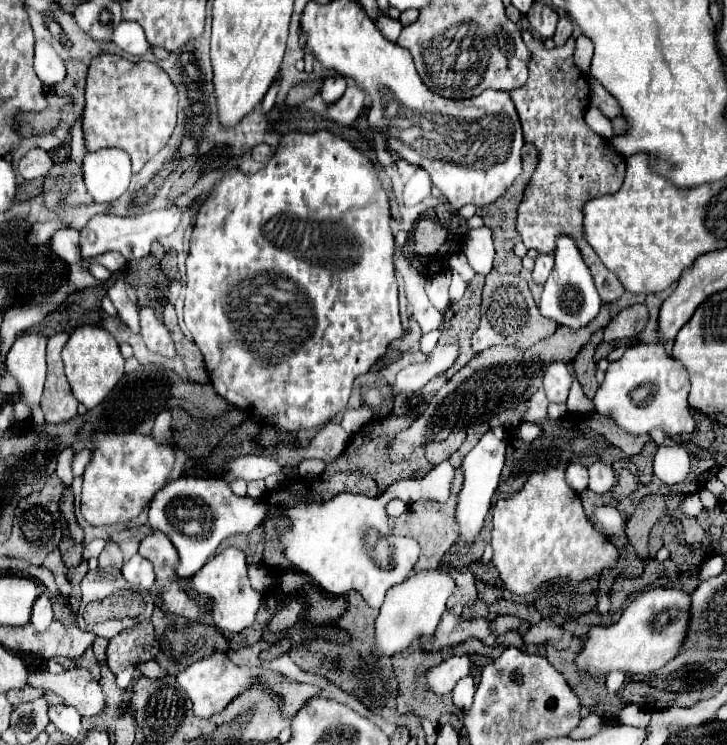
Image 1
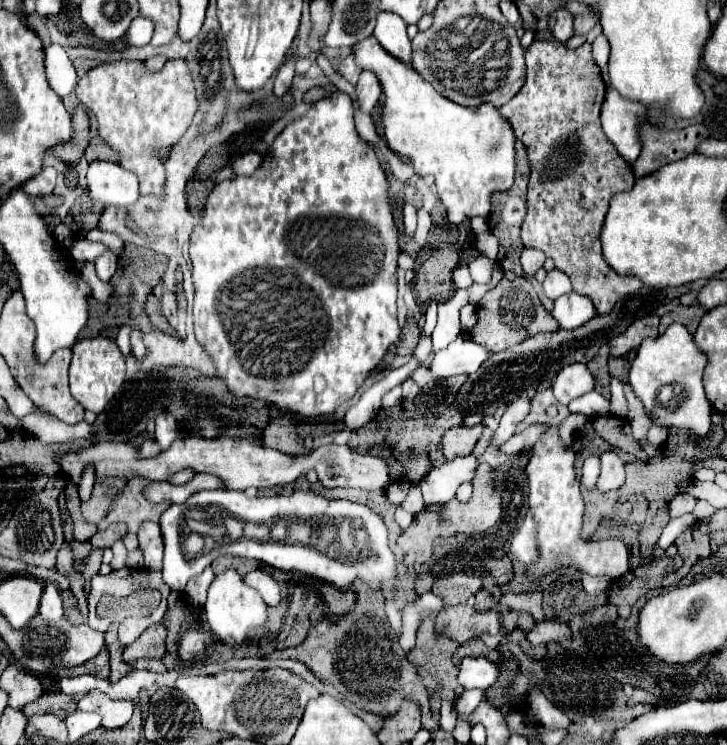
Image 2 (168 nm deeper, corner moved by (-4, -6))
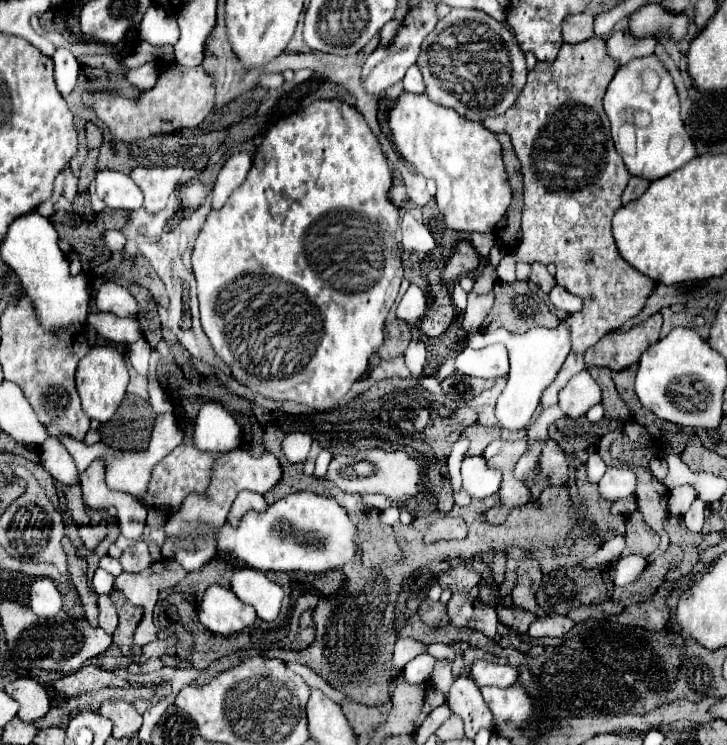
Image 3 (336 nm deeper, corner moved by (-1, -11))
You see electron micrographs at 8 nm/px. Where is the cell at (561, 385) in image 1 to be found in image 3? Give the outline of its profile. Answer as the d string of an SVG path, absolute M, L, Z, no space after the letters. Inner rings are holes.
M582 370L574 378L570 378L570 382L558 394L558 406L570 418L578 418L586 414L588 408L598 402L600 402L600 386L588 374L588 370Z

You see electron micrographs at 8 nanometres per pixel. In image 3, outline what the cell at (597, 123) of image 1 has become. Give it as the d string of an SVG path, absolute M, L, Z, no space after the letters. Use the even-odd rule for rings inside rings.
M656 56L634 58L618 68L604 96L604 112L610 120L616 152L634 176L656 180L698 156L680 120L680 98L674 82Z

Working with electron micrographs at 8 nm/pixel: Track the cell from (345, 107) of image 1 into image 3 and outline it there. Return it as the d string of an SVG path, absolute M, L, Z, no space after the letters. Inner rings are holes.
M422 2L418 8L410 10L408 16L406 16L404 22L402 22L402 28L400 28L398 34L396 34L394 44L388 46L388 48L376 48L376 50L368 56L368 60L366 60L364 66L362 66L362 86L364 86L364 90L366 90L368 94L372 94L372 96L378 98L378 96L382 96L382 92L386 92L386 88L394 86L396 82L400 82L400 80L404 78L408 66L412 66L412 64L416 62L416 58L418 58L420 44L422 44L424 36L426 36L428 32L432 32L432 28L434 28L436 22L438 22L434 10L436 10L436 4L432 4L432 2Z

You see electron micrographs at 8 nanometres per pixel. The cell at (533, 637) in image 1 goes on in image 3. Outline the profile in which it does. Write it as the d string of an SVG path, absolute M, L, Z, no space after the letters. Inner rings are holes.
M546 616L546 618L538 618L530 628L528 634L532 638L540 638L540 636L564 636L570 632L572 628L572 620L566 616Z

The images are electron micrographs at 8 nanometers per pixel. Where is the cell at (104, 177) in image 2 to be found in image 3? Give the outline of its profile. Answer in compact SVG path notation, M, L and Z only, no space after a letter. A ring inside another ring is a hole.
M100 170L94 184L98 198L112 210L138 210L142 206L142 192L128 174Z

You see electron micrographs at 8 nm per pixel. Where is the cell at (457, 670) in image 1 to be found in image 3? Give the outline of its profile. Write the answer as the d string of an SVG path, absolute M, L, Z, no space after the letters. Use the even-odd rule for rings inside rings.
M478 660L472 664L470 678L476 682L478 688L484 686L496 686L496 688L508 688L516 682L518 670L508 664L494 664L486 660Z

